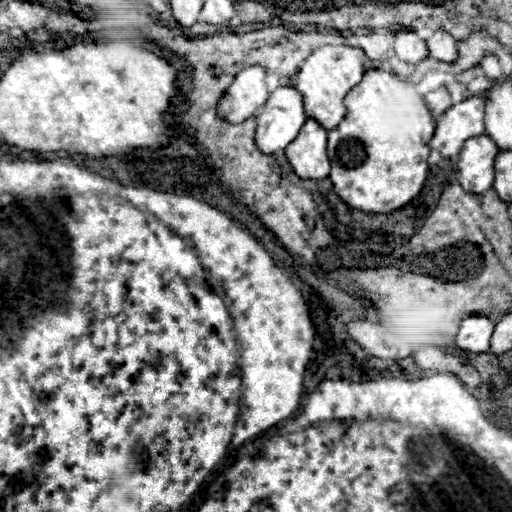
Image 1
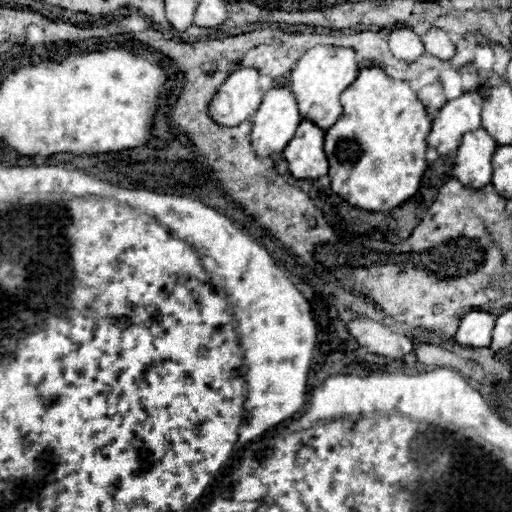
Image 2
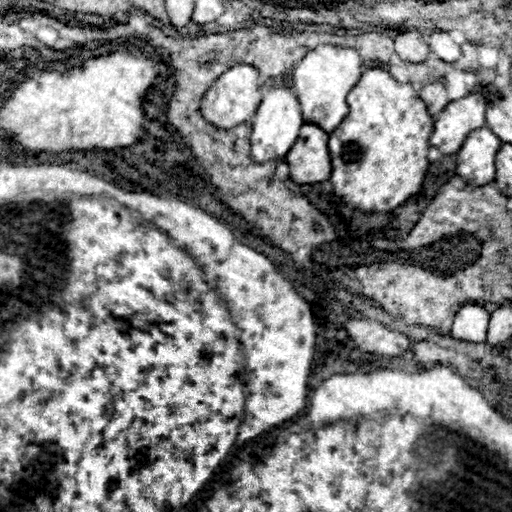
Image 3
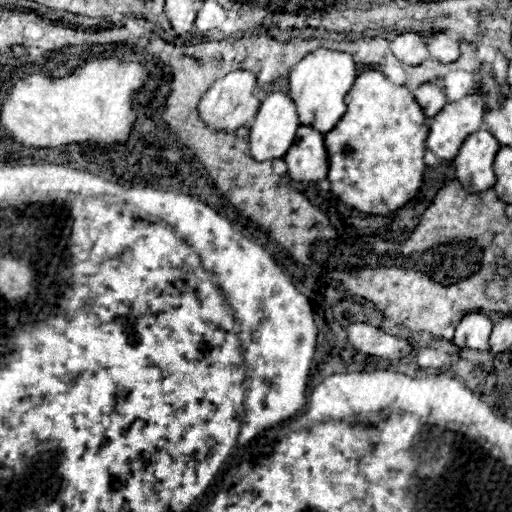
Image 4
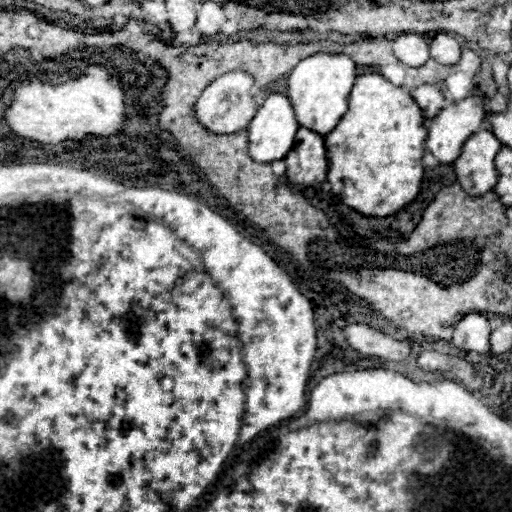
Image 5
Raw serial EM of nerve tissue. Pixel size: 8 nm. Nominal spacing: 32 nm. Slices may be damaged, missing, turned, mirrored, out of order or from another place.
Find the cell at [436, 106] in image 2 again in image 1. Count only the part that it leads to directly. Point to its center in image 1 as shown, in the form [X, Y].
[437, 102]

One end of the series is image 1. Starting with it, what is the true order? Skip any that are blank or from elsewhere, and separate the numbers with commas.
1, 2, 3, 4, 5

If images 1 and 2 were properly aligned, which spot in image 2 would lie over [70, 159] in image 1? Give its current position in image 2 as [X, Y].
[67, 164]

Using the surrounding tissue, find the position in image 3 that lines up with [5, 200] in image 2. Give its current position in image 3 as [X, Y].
[6, 198]

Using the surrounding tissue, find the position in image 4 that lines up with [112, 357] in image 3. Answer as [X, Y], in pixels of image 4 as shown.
[115, 357]

